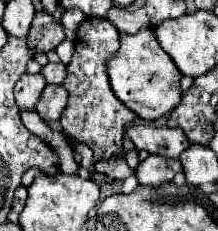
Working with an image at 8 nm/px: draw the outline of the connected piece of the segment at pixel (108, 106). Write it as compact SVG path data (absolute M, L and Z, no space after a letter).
M87 17L77 29L75 53L71 63L67 65L67 77L61 83L69 93L69 101L59 123L67 135L89 145L95 153L95 159L99 161L109 159L113 153L123 151L125 127L135 119L133 113L123 103L117 103L117 97L113 95L105 73L105 63L117 51L117 47L119 47L119 31L115 29L115 25L109 23L107 19Z

